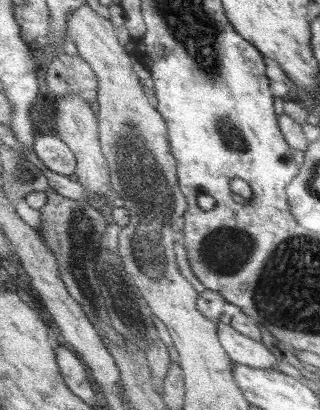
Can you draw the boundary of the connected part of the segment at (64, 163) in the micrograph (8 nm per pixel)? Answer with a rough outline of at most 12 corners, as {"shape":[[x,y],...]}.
{"shape":[[39,136],[32,148],[41,164],[68,177],[76,158],[57,136]]}

